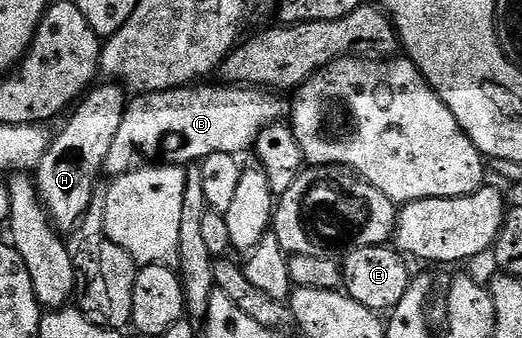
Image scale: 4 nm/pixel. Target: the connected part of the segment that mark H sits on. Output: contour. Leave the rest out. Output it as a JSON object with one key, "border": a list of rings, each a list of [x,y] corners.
{"border":[[[106,81],[102,85],[102,87],[93,86],[75,104],[74,110],[67,116],[68,124],[60,132],[55,132],[46,157],[42,157],[42,165],[38,165],[34,172],[40,199],[44,203],[44,208],[48,210],[48,217],[53,227],[61,233],[75,232],[80,218],[86,213],[86,209],[90,209],[90,201],[102,179],[106,153],[110,153],[110,145],[114,142],[114,136],[118,133],[118,128],[122,125],[122,117],[128,108],[129,96],[119,82]]]}

